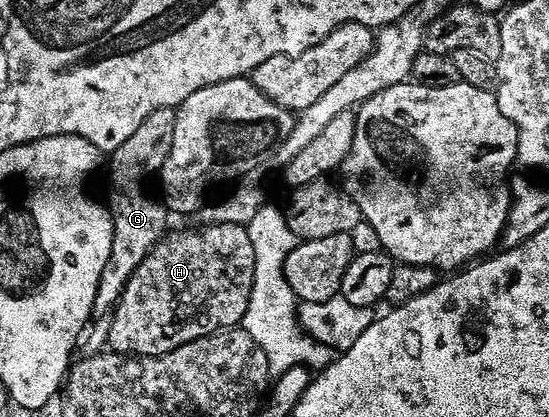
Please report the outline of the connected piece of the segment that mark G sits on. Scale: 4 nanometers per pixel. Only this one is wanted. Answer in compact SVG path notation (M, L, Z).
M172 107L155 109L155 113L147 113L147 117L143 117L143 125L139 125L139 129L135 129L135 133L131 133L131 137L127 137L127 141L123 141L123 145L119 145L119 149L108 152L109 199L107 198L107 206L109 216L113 218L113 236L111 237L111 253L107 256L107 265L103 265L103 273L99 273L99 285L95 289L94 316L102 315L105 317L112 312L113 308L117 306L127 281L131 281L131 273L135 273L139 261L143 261L143 257L147 257L149 250L157 244L157 240L166 234L165 222L171 218L170 212L154 192L153 196L145 188L145 182L152 175L154 178L160 172L163 161L167 161L167 153L171 153L171 140L175 134L176 116L177 112Z

